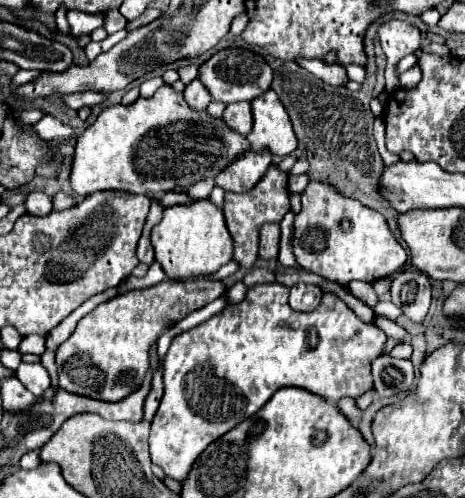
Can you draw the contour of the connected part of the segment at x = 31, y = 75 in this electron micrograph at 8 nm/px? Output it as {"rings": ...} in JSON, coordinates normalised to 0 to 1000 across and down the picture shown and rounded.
{"rings":[[[43,139],[24,159],[22,173],[39,175],[56,165],[75,161],[82,155],[82,149],[86,149],[86,145],[77,141]]]}

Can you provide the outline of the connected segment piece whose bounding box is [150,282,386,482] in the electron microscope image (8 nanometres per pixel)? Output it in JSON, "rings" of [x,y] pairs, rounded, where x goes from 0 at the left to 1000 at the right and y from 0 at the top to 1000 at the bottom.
{"rings":[[[602,566],[538,574],[529,598],[516,610],[490,610],[477,627],[460,631],[443,647],[370,679],[366,703],[344,735],[353,755],[353,795],[327,843],[323,867],[327,928],[340,932],[361,960],[396,968],[426,916],[465,880],[551,831],[602,779],[658,779],[684,795],[705,799],[714,811],[723,811],[735,795],[770,799],[791,779],[800,779],[796,731],[817,715],[830,671],[813,655],[796,655],[770,643],[770,635],[748,622],[744,610],[718,610],[735,602],[714,586],[701,586],[688,614],[671,627],[628,622],[619,594],[619,574]]]}

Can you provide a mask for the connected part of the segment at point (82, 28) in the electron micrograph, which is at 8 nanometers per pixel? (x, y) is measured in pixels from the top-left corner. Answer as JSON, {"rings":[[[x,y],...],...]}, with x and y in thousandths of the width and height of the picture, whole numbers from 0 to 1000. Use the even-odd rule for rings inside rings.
{"rings":[[[151,20],[142,28],[155,72],[194,68],[211,52],[219,52],[219,36],[224,36],[224,28],[189,28],[189,24],[172,24],[172,20]]]}

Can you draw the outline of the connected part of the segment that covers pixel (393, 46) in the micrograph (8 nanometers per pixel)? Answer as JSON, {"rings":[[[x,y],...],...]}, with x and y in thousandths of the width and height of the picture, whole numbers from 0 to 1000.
{"rings":[[[839,40],[817,52],[813,68],[817,68],[822,100],[834,116],[830,185],[843,185],[860,173],[856,149],[852,149],[852,129],[860,124],[860,116],[890,108],[903,96],[903,60],[865,40]]]}

